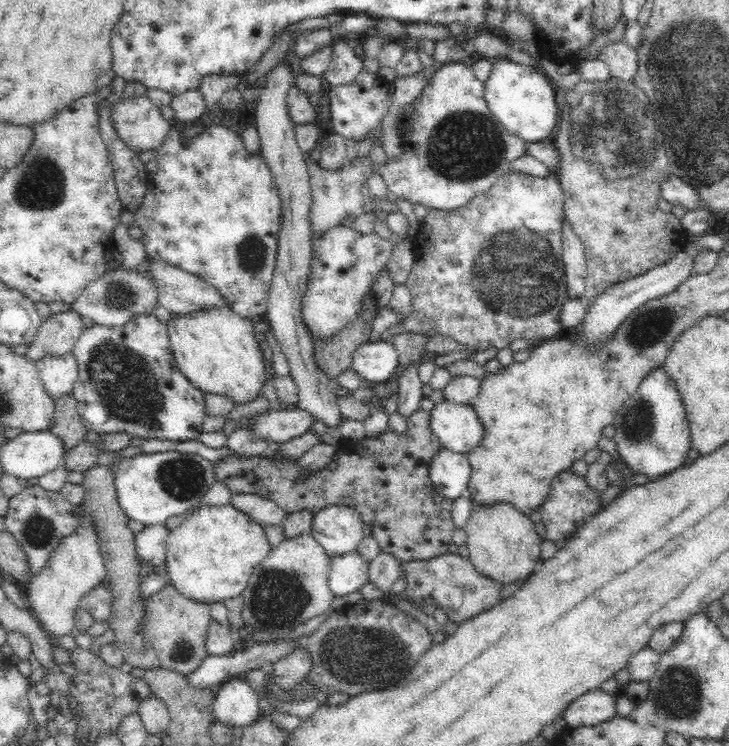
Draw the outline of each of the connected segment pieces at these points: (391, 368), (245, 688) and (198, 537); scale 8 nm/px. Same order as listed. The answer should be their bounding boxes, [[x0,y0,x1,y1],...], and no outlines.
[[351,341,399,383],[213,679,260,728],[165,503,272,603]]

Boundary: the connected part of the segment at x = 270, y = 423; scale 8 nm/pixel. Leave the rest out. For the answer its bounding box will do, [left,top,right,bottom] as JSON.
[242,407,314,443]

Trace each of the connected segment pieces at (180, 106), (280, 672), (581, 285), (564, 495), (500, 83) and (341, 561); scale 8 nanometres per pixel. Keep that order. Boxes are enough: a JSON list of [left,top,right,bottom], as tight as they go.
[[170,89,206,124],[270,648,312,692],[562,222,587,299],[539,470,600,544],[484,58,559,143],[328,550,369,596]]

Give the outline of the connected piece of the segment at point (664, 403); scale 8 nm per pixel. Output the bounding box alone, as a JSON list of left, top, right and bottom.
[612,367,692,481]

